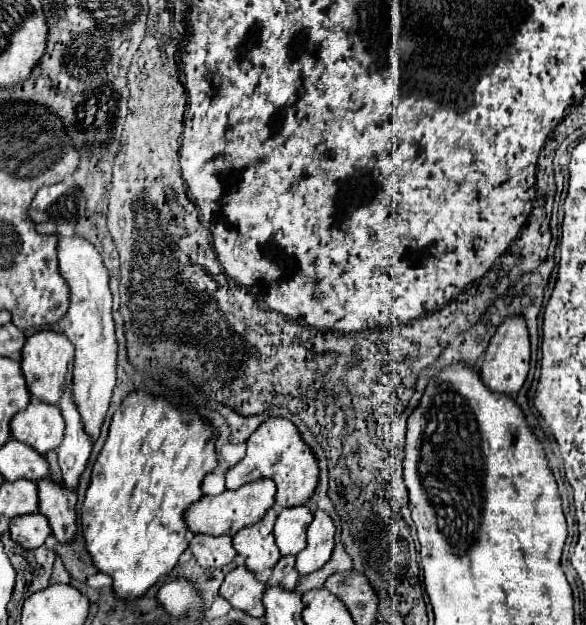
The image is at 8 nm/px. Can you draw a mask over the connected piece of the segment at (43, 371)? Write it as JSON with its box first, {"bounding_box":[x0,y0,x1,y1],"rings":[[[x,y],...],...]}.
{"bounding_box":[21,329,75,403],"rings":[[[43,329],[27,339],[27,343],[23,347],[21,369],[23,369],[23,375],[27,379],[27,387],[29,387],[31,395],[35,395],[37,399],[41,399],[45,403],[59,401],[61,391],[67,385],[65,377],[67,377],[69,365],[73,363],[73,351],[75,351],[75,347],[71,345],[71,341],[63,333],[57,333],[57,331]]]}

